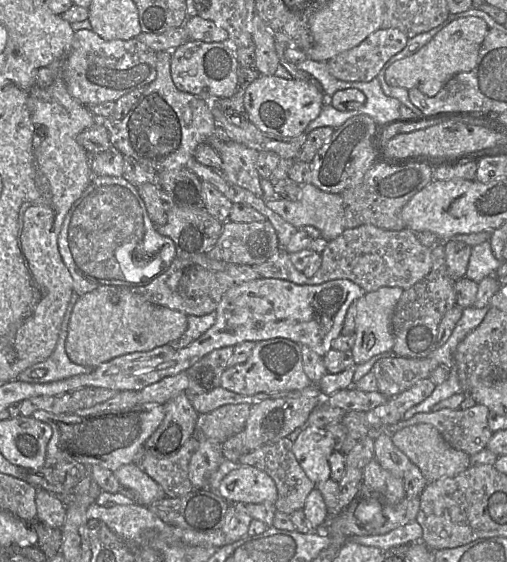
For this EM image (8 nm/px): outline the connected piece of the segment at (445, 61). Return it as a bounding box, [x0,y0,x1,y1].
[385,17,489,97]

